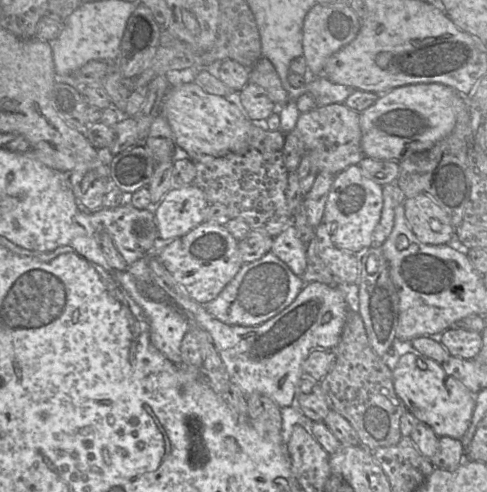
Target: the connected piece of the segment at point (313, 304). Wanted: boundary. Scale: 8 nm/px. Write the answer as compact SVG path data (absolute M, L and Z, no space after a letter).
M149 256L151 282L161 287L171 301L183 311L192 313L193 318L212 337L214 345L223 360L229 379L244 392L247 397L259 393L269 397L280 408L290 407L295 401L296 387L303 377L302 363L315 349L336 347L341 339L343 327L349 310L358 312L358 285L338 284L330 286L321 282L309 282L304 285L295 300L276 316L258 326L239 326L226 324L213 315L206 307L190 297L187 291L174 279L163 266L159 256Z

